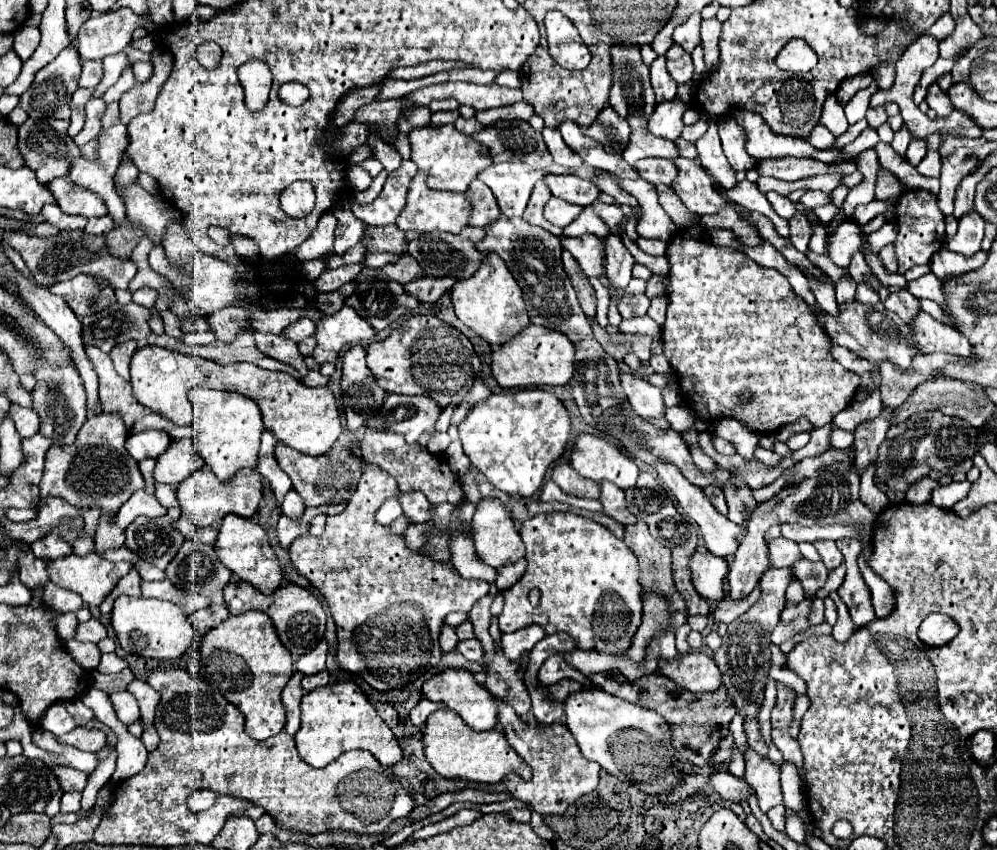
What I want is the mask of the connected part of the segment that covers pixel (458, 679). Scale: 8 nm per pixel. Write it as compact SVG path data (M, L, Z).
M447 668L443 670L441 674L435 674L431 680L427 680L423 684L423 696L431 702L443 702L449 710L457 712L463 722L481 732L481 730L491 730L495 726L495 716L497 716L497 704L495 700L489 696L489 692L479 686L473 678L471 672L465 672L465 670L455 670L455 668Z

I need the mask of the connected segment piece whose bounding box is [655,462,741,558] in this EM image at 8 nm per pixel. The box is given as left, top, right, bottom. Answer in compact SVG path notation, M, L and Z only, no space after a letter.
M657 462L657 464L655 464L655 470L657 470L659 478L663 480L665 488L675 496L675 500L677 500L681 512L687 514L689 518L693 518L693 520L699 524L707 550L713 552L715 556L721 556L721 558L735 556L735 552L737 552L737 548L739 548L741 528L739 528L735 522L731 522L727 516L721 516L721 514L713 508L713 504L707 500L707 496L703 494L703 490L697 488L697 486L693 486L691 482L687 482L687 478L685 478L673 464L661 464L661 462Z

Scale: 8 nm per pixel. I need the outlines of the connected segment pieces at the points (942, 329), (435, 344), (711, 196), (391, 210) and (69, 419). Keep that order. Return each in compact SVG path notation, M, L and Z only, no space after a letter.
M921 312L913 324L913 340L915 340L915 348L923 354L929 352L947 352L947 354L955 354L955 356L963 356L963 358L971 358L971 344L967 342L967 338L963 338L963 334L959 334L955 328L949 328L937 320L933 320L929 314Z
M417 316L409 322L405 322L403 328L395 330L389 338L381 342L373 342L367 348L367 366L373 372L377 384L391 394L425 394L439 402L441 408L447 408L449 404L461 404L473 386L477 372L479 372L479 358L473 352L473 344L453 326L447 322L435 318L435 316Z
M693 164L689 170L679 170L671 188L685 202L685 206L691 212L701 214L701 216L715 214L715 212L723 210L725 206L727 208L731 206L725 198L721 198L715 192L711 178L699 164Z
M407 160L401 164L401 168L387 178L381 194L371 204L353 204L353 214L365 222L367 226L387 226L395 224L403 208L407 206L407 192L411 178L417 174L415 162Z
M73 366L61 368L41 368L35 372L37 386L33 390L33 408L41 418L39 432L43 436L51 436L53 446L69 446L75 442L75 436L83 422L87 420L85 410L85 388L79 372Z

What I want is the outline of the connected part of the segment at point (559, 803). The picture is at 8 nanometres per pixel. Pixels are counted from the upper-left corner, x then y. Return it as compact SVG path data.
M499 702L499 718L497 718L495 728L505 734L511 748L533 770L533 778L529 782L523 781L516 774L508 775L504 780L507 792L515 800L529 804L531 810L535 810L537 814L541 814L541 816L563 814L567 810L567 806L573 804L579 796L589 794L597 788L601 766L583 758L579 746L575 746L575 738L571 738L571 732L567 730L567 726L561 726L561 724L529 726L517 718L517 714L513 712L511 706L507 706L505 702Z

